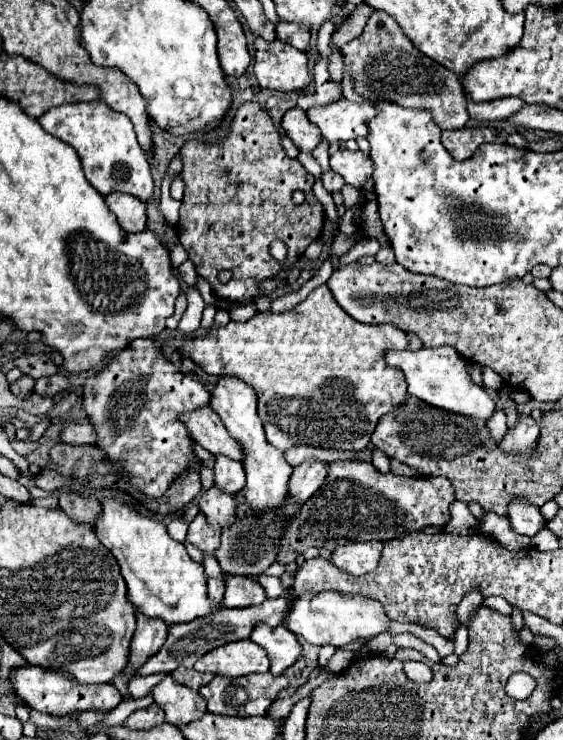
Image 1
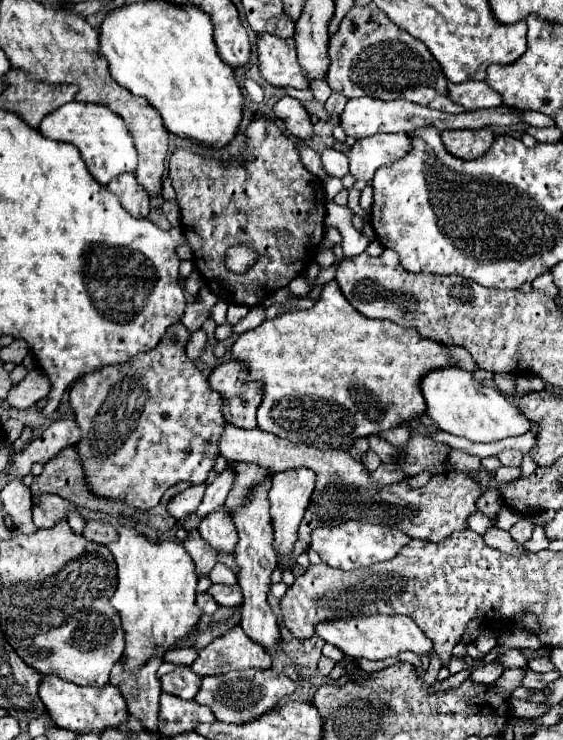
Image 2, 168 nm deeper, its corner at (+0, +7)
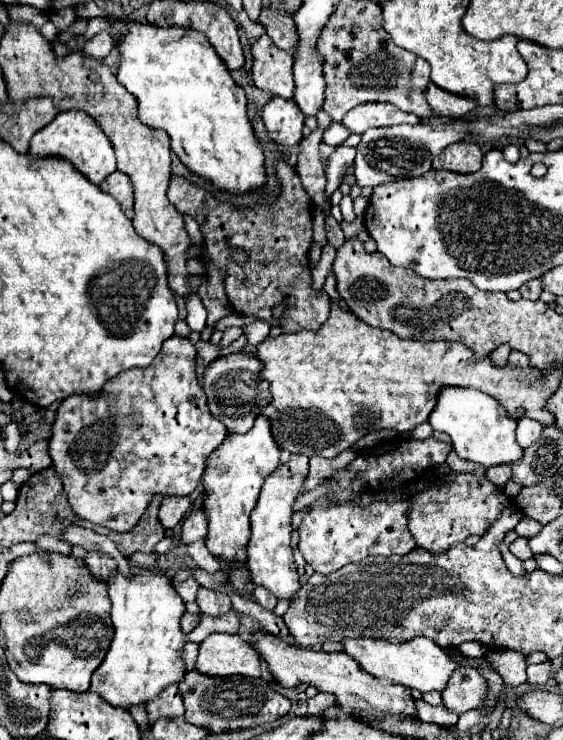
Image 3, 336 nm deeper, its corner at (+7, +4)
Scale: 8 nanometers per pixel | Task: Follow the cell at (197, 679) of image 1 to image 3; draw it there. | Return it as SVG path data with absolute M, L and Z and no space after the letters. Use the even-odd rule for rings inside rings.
M177 684L167 686L157 698L147 702L147 712L149 712L149 724L153 724L159 718L177 718L183 716L183 698L177 688Z

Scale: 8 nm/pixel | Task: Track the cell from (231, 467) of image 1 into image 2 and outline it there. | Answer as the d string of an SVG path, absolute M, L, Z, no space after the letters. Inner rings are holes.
M228 467L220 477L214 479L214 483L208 485L208 489L206 489L206 493L204 493L204 499L202 499L202 503L198 505L198 509L196 509L196 515L198 515L200 519L204 519L204 517L208 517L212 511L216 511L216 507L224 505L226 495L228 495L228 491L232 489L232 483L234 483L234 473L232 473L232 469Z

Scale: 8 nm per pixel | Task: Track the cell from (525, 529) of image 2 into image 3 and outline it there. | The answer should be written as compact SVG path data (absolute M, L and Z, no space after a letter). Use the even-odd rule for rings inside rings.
M519 536L515 542L509 544L509 550L511 550L513 556L517 556L519 560L527 560L527 558L533 556L533 552L531 552L529 546L527 546L527 538L521 538L521 536Z

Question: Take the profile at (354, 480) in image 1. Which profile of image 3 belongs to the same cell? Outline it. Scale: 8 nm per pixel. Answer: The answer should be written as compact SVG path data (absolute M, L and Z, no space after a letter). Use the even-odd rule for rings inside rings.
M449 472L447 476L441 476L439 482L427 484L423 492L415 494L409 500L409 530L417 542L417 546L429 550L429 552L445 552L453 542L463 542L471 534L483 536L485 530L497 518L501 512L509 506L509 498L505 494L497 494L495 486L485 476L475 476L467 472Z

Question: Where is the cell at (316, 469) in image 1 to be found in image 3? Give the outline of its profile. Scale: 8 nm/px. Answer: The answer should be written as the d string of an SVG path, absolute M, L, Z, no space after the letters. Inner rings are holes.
M291 456L287 464L281 464L261 488L257 506L251 514L251 540L247 544L247 566L253 574L257 586L265 586L277 598L291 600L293 594L301 588L297 566L291 554L291 518L293 518L293 504L301 496L303 484L309 474L309 458L307 456Z

